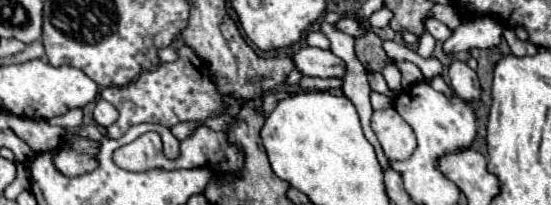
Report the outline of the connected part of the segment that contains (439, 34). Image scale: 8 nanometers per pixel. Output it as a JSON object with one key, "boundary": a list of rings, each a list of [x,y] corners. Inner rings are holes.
{"boundary":[[[426,18],[426,20],[424,20],[424,28],[426,28],[426,32],[430,32],[436,40],[442,40],[442,42],[452,36],[452,30],[446,28],[446,24],[442,24],[442,22],[434,20],[434,18]]]}

